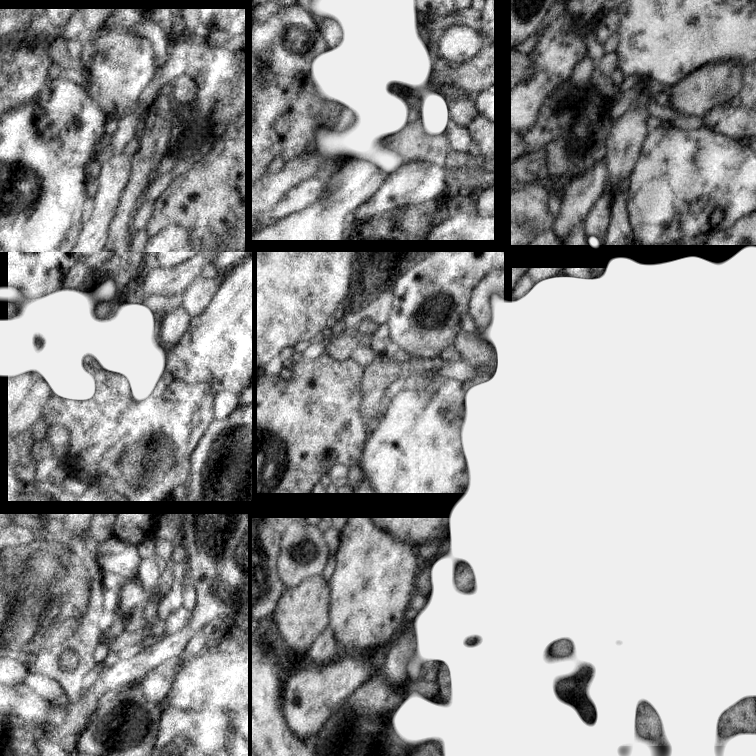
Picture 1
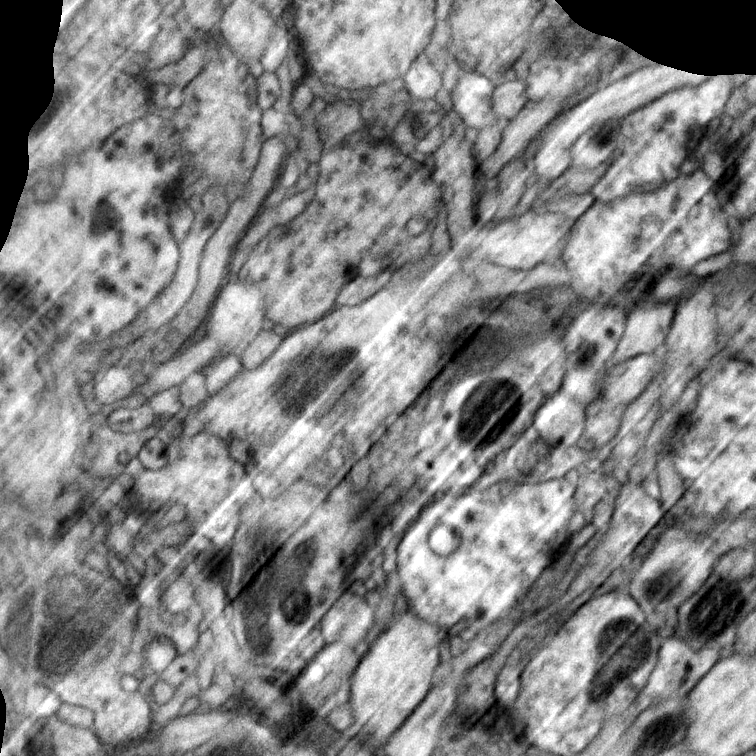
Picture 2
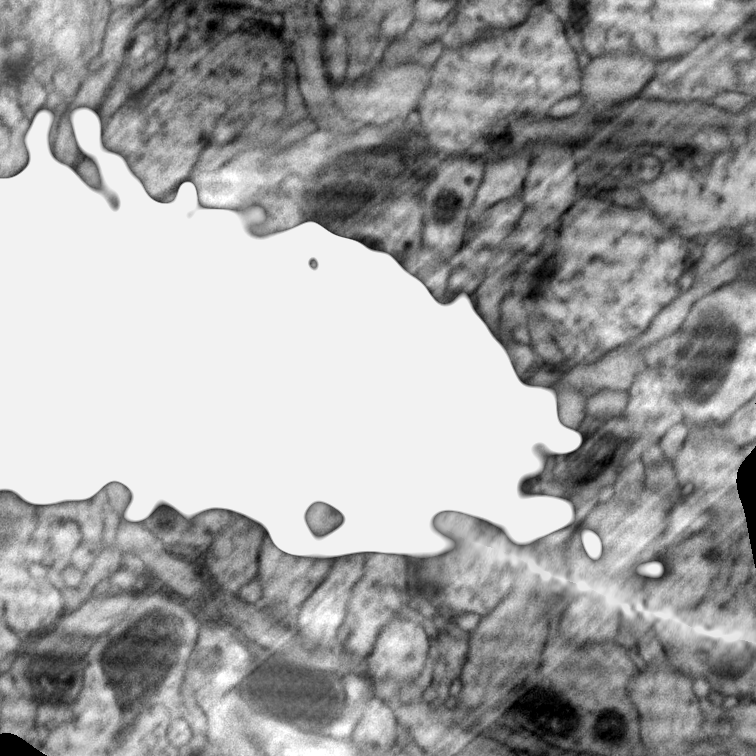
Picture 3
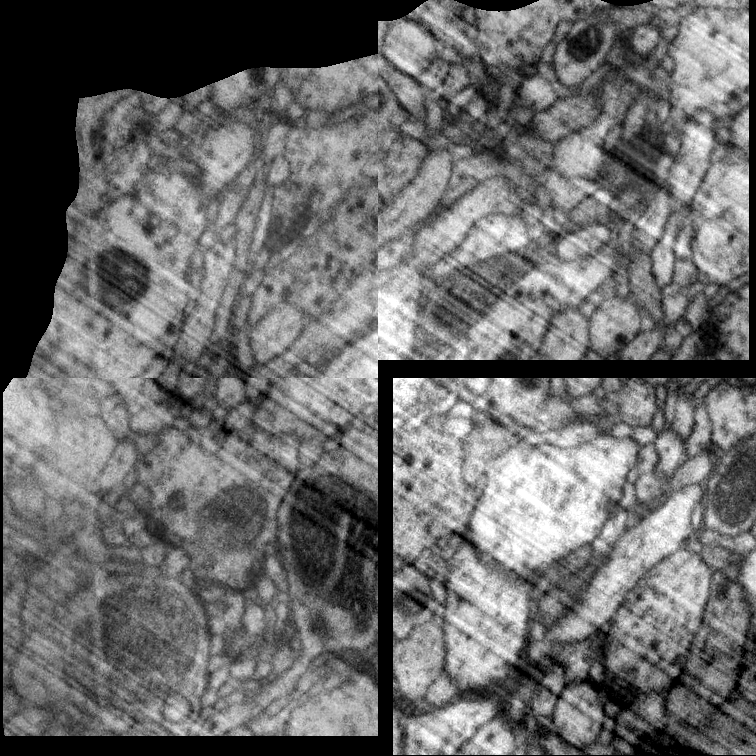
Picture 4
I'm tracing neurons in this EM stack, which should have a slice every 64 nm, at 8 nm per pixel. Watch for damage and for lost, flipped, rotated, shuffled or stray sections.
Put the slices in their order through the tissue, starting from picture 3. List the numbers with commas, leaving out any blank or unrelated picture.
3, 2, 1, 4

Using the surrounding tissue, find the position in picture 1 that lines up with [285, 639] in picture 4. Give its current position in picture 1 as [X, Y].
[182, 596]

